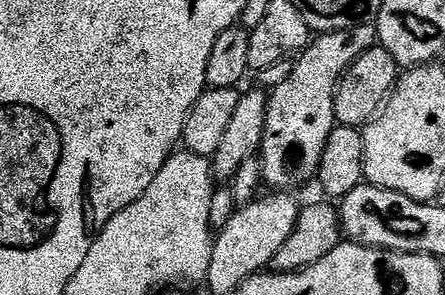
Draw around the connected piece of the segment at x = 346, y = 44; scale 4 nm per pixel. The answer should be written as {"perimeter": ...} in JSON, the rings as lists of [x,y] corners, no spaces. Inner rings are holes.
{"perimeter":[[[366,23],[347,27],[330,33],[317,33],[309,42],[306,49],[301,50],[299,56],[293,61],[293,69],[283,83],[279,83],[269,93],[269,106],[267,107],[267,123],[263,131],[259,160],[261,162],[261,179],[266,186],[270,185],[273,191],[293,191],[300,185],[305,185],[316,178],[317,168],[321,165],[323,147],[331,131],[337,125],[335,115],[335,95],[345,72],[368,49],[378,44],[376,24]]]}

